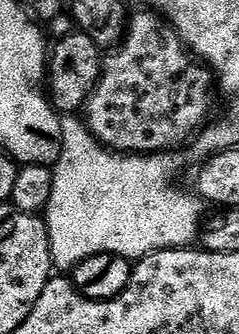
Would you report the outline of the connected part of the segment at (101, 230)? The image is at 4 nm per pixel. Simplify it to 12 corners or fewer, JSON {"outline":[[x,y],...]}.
{"outline":[[62,122],[50,262],[199,239],[177,151],[105,148]]}

